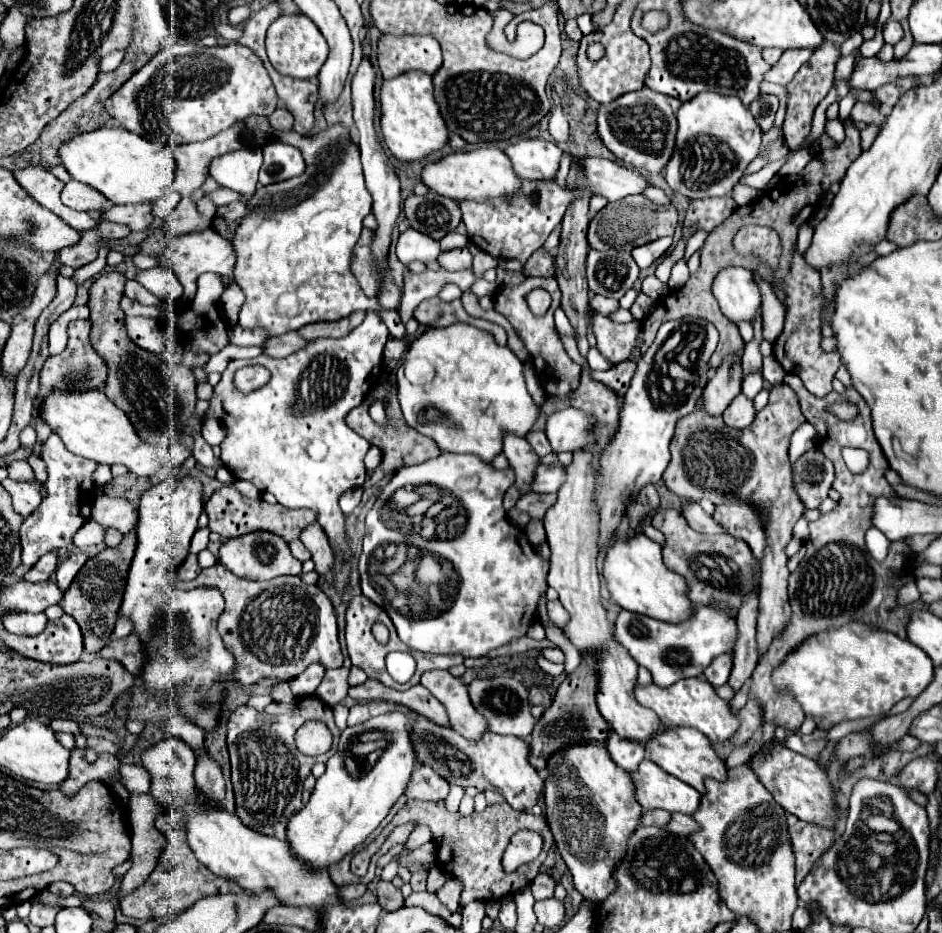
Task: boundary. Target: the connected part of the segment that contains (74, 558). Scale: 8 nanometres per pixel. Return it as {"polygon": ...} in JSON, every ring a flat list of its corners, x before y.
{"polygon":[[77,553,77,555,71,555,69,559,65,559,61,565,59,565,59,569,57,569,57,573,55,573,55,581,57,581,57,585,59,585,59,589,65,593,67,591,67,587,71,585,71,581,75,579,75,575,77,575,77,571,83,567,83,563,87,561,89,557,85,555,85,553]]}

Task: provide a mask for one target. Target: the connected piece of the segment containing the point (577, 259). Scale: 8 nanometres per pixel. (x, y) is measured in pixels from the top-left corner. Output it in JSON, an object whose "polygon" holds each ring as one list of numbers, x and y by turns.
{"polygon":[[583,193,573,201,563,217,561,223,561,243,555,251,555,265,557,265,557,283,563,293,561,297,561,307,565,315,569,317,571,327,575,329,579,353,583,359,587,359,589,353,589,341,587,341,587,327,589,327,589,287,587,287,587,277,585,277,585,257,589,253,589,243,587,243,587,225,589,225,589,193]]}

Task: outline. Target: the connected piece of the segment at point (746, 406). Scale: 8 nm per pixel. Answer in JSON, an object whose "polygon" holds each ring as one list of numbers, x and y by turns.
{"polygon":[[737,395,733,399,733,403,723,411,723,421,727,427,733,429,745,429,753,423,755,419,755,409,753,409,753,401,747,399,745,395]]}

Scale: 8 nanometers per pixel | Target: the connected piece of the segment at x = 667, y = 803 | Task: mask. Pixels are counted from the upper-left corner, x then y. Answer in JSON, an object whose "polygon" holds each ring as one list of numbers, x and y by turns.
{"polygon":[[643,759,639,769,631,773,631,779,635,785,635,799,639,799,639,805,645,811,667,809,691,815,699,807,701,793,697,789,691,789,691,785,679,781,647,759]]}

